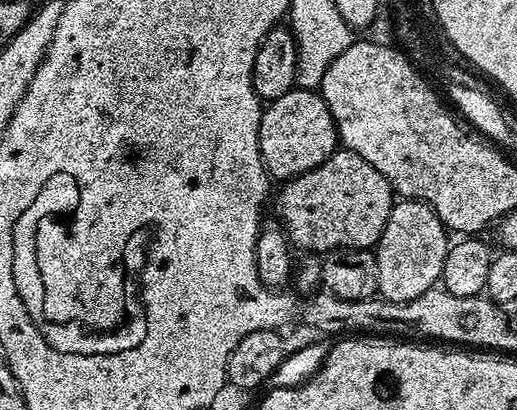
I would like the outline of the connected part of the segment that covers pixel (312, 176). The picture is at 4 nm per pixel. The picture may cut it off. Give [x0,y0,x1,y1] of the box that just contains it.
[277,149,395,253]

